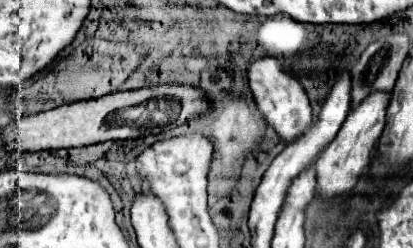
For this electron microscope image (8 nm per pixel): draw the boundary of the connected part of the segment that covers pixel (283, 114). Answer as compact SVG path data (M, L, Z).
M262 57L262 59L252 61L248 65L248 77L250 77L250 89L254 91L254 101L264 121L270 127L274 127L274 131L284 139L286 145L290 145L294 137L300 137L300 133L304 133L306 127L312 125L312 107L310 107L306 91L294 77L290 77L284 71L278 59Z

